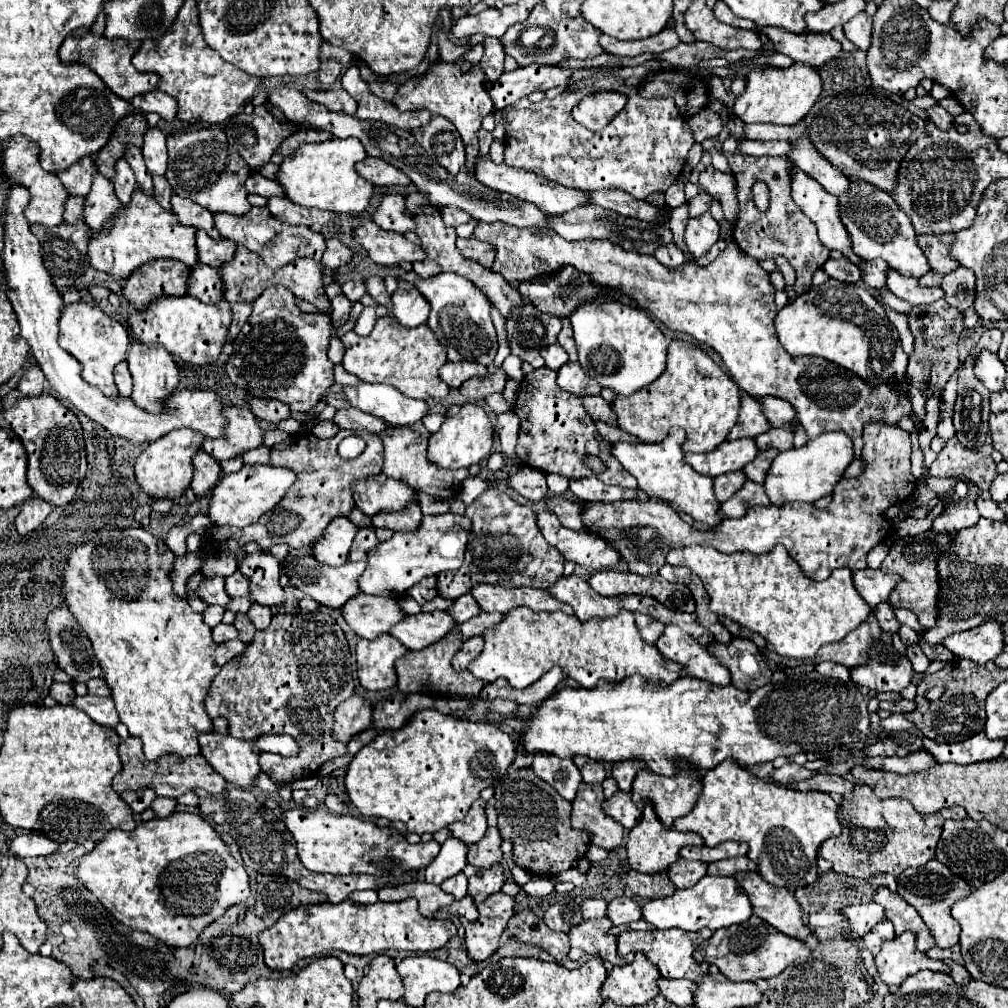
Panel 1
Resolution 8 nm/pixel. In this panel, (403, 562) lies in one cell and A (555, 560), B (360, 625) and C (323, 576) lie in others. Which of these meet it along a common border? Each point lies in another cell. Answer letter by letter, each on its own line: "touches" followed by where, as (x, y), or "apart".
A: touches (464, 550)
B: touches (378, 595)
C: touches (359, 577)

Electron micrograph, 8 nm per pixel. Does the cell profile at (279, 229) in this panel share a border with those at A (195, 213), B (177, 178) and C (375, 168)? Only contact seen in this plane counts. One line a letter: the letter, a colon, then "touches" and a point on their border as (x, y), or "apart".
A: touches (215, 225)
B: touches (234, 214)
C: apart

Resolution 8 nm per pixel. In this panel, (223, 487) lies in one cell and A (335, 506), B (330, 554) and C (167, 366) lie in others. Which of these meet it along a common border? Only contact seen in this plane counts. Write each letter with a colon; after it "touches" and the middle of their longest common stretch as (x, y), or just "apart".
A: touches (271, 507)
B: apart
C: apart

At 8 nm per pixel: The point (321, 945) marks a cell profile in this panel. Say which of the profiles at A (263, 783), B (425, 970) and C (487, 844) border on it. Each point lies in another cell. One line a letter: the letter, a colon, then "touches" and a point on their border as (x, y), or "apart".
A: apart
B: touches (420, 954)
C: apart

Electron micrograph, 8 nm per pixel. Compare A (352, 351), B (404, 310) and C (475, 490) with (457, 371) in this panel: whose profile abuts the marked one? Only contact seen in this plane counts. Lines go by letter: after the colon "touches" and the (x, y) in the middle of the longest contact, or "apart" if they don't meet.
A: touches (441, 377)
B: apart
C: apart

